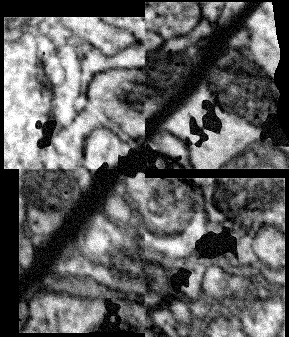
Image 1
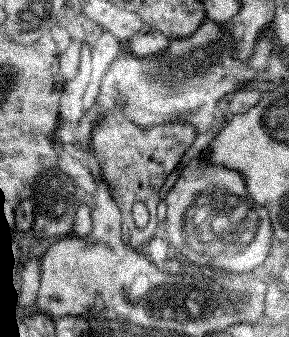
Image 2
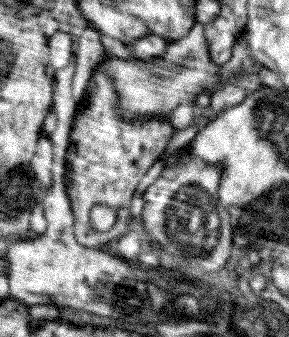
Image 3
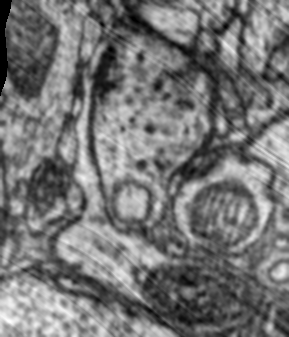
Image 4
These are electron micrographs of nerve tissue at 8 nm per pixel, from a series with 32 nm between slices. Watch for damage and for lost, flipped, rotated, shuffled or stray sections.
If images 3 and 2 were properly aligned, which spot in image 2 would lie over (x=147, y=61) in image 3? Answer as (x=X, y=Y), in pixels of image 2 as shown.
(x=158, y=61)

